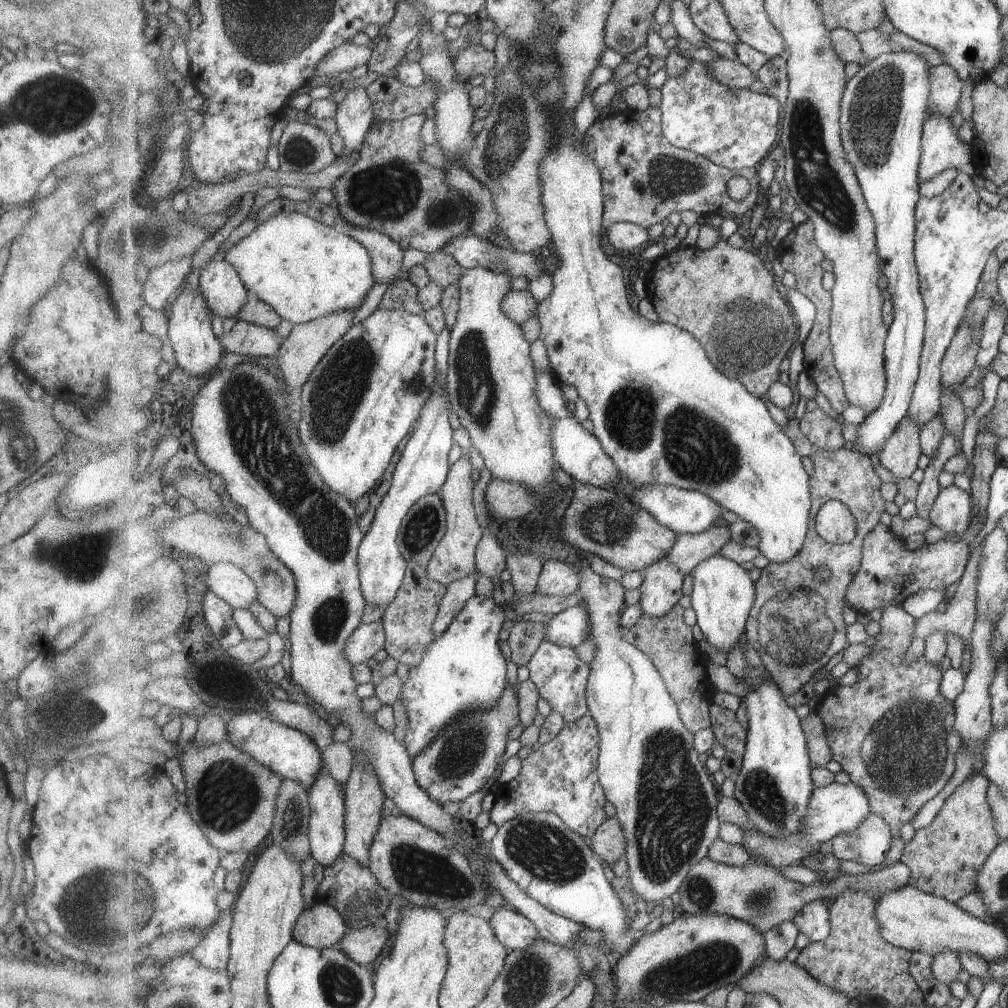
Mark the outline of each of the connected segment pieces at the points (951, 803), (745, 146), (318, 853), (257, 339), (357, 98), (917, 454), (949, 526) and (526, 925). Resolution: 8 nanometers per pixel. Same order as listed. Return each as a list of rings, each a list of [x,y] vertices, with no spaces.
[[[973,773],[949,796],[933,824],[916,831],[914,837],[905,844],[904,853],[899,861],[912,871],[910,885],[925,893],[944,897],[952,903],[977,892],[980,871],[1001,842],[1001,836],[997,833],[996,817],[993,816],[992,806],[988,802],[988,792],[991,786],[992,783],[983,773]]]
[[[698,61],[692,62],[684,76],[670,77],[660,90],[664,136],[679,149],[705,156],[733,171],[758,168],[774,149],[784,109],[776,97],[724,86],[712,76],[707,65]]]
[[[323,768],[320,778],[317,778],[315,785],[309,789],[308,796],[310,799],[310,808],[312,809],[310,830],[308,833],[312,856],[323,867],[329,867],[344,854],[344,845],[346,842],[344,792],[336,782],[336,778]]]
[[[237,321],[221,338],[227,353],[249,356],[250,359],[261,356],[278,357],[284,341],[276,330],[246,321]]]
[[[365,88],[350,90],[338,106],[335,123],[344,141],[343,156],[351,157],[362,149],[367,134],[377,119]]]
[[[910,418],[903,420],[898,430],[889,438],[888,444],[879,452],[880,464],[898,480],[906,480],[917,470],[921,458],[921,426]]]
[[[956,484],[943,488],[930,513],[930,522],[947,534],[967,532],[973,521],[971,498],[971,494]]]
[[[497,908],[489,922],[496,938],[510,951],[526,950],[540,940],[536,925],[519,912]]]

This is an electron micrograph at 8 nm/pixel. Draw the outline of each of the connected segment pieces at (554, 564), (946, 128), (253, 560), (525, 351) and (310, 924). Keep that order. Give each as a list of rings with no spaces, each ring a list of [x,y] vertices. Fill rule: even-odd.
[[[548,560],[540,575],[538,593],[541,595],[559,596],[565,599],[579,592],[579,568],[574,568],[561,560]]]
[[[931,115],[924,125],[924,155],[920,163],[920,182],[932,180],[948,169],[959,169],[968,176],[977,170],[971,164],[972,146],[959,138],[952,120],[942,115]]]
[[[201,510],[180,515],[173,520],[173,551],[197,557],[208,566],[234,563],[239,566],[258,589],[258,602],[277,620],[293,613],[298,589],[293,572],[270,550],[268,539],[249,524],[243,526],[231,516],[213,515]]]
[[[478,267],[467,270],[461,278],[459,313],[452,326],[451,352],[447,370],[447,394],[451,410],[468,432],[472,447],[479,451],[492,478],[523,484],[546,504],[545,510],[553,506],[551,497],[559,488],[555,482],[558,463],[553,447],[555,420],[541,409],[537,397],[536,365],[531,360],[531,342],[524,329],[504,312],[505,296],[513,290],[513,276],[493,269]]]
[[[316,902],[305,909],[296,923],[294,940],[307,947],[324,950],[335,947],[349,932],[341,914],[326,903]]]

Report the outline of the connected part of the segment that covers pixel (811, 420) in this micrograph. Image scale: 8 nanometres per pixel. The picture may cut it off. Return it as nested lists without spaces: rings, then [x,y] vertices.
[[[816,407],[812,412],[806,412],[800,420],[800,430],[805,434],[806,438],[818,449],[827,451],[837,451],[845,446],[845,438],[841,434],[841,425],[833,416],[829,416],[825,410]]]

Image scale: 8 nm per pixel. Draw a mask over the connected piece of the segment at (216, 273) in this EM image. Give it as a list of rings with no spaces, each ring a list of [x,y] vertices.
[[[223,257],[213,258],[201,270],[199,290],[221,319],[239,315],[251,298],[237,268]]]

